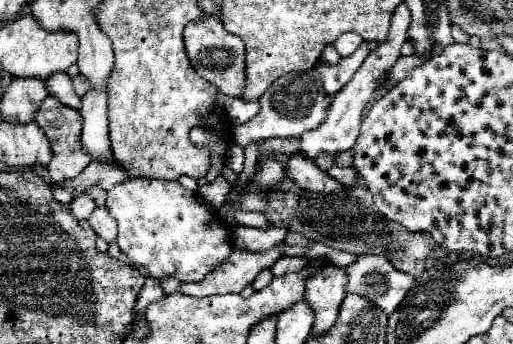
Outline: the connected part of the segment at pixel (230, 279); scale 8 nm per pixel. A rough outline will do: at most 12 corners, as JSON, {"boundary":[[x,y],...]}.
{"boundary":[[235,248],[201,282],[179,292],[197,298],[239,294],[281,256]]}

